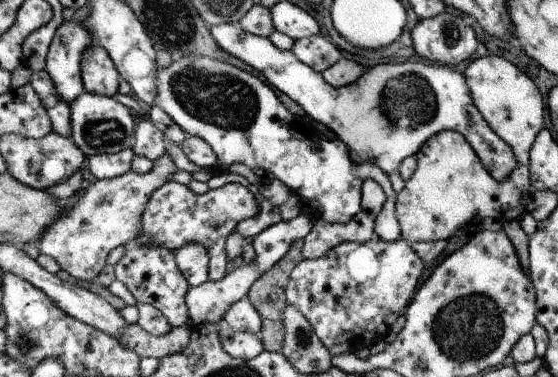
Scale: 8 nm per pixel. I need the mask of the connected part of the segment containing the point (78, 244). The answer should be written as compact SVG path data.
M166 152L159 156L159 159L153 161L153 169L149 173L141 174L130 170L124 176L97 180L86 191L81 191L78 194L79 201L70 211L62 212L61 217L45 229L45 233L41 235L41 241L38 241L36 247L39 248L41 254L53 257L59 263L59 267L75 279L87 281L87 283L92 282L108 263L108 254L113 249L123 246L127 241L135 239L139 235L139 231L143 230L141 217L153 192L171 180L173 173L177 173L177 170L178 168Z

